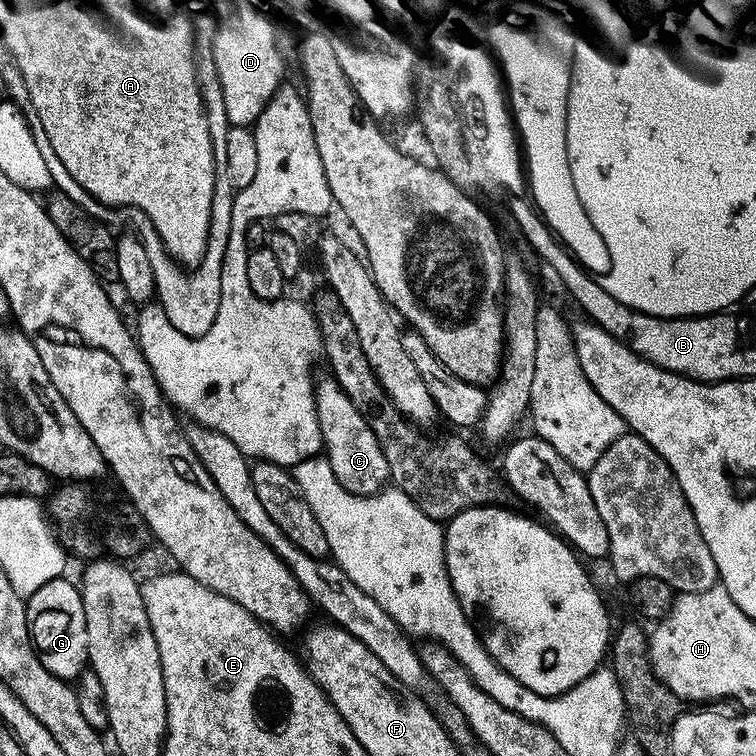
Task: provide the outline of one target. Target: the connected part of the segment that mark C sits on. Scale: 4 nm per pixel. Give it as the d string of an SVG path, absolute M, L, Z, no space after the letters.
M327 378L316 384L316 409L322 452L333 468L334 478L350 494L368 496L380 492L390 480L386 456L366 418L337 380Z

